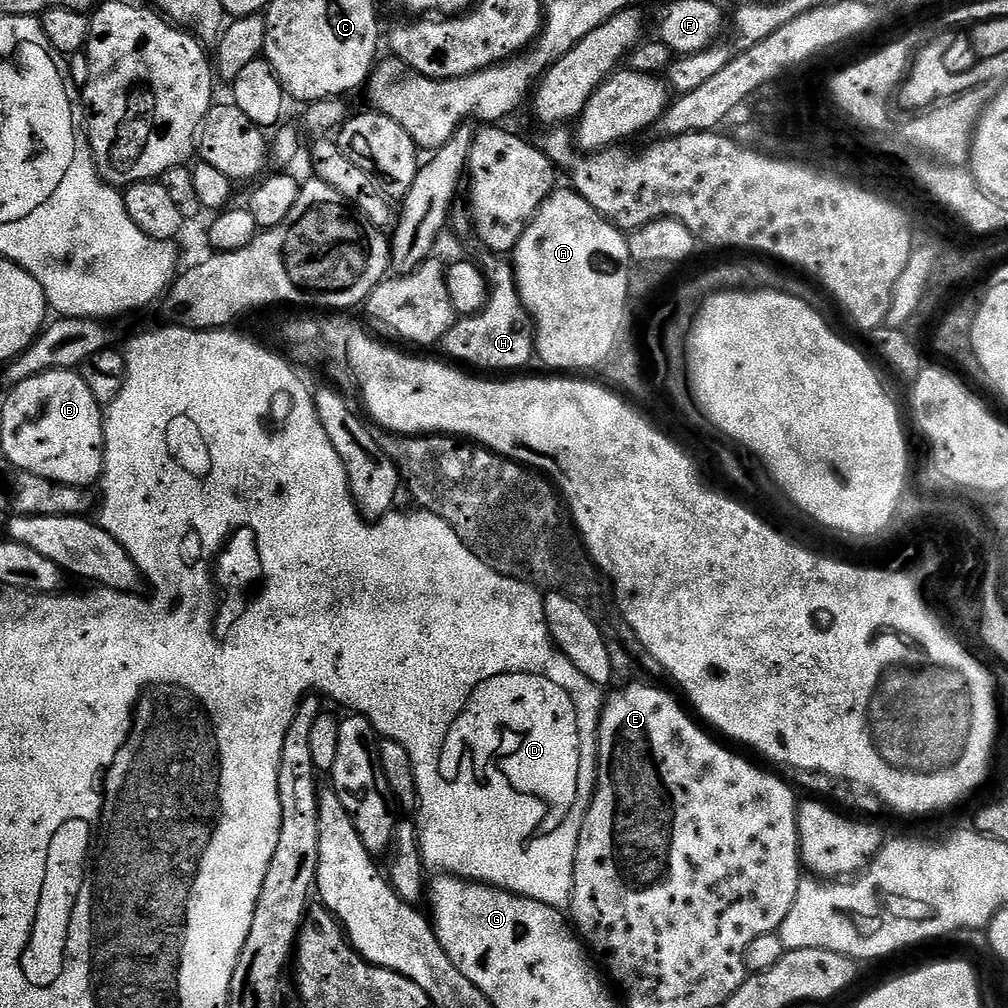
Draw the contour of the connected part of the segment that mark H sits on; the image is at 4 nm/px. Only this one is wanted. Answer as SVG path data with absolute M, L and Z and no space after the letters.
M511 263L501 266L500 285L491 289L487 306L476 316L459 317L456 325L444 335L443 348L446 355L461 360L456 361L461 365L489 368L492 374L512 374L515 368L524 368L534 360L536 329L516 288L516 274Z

